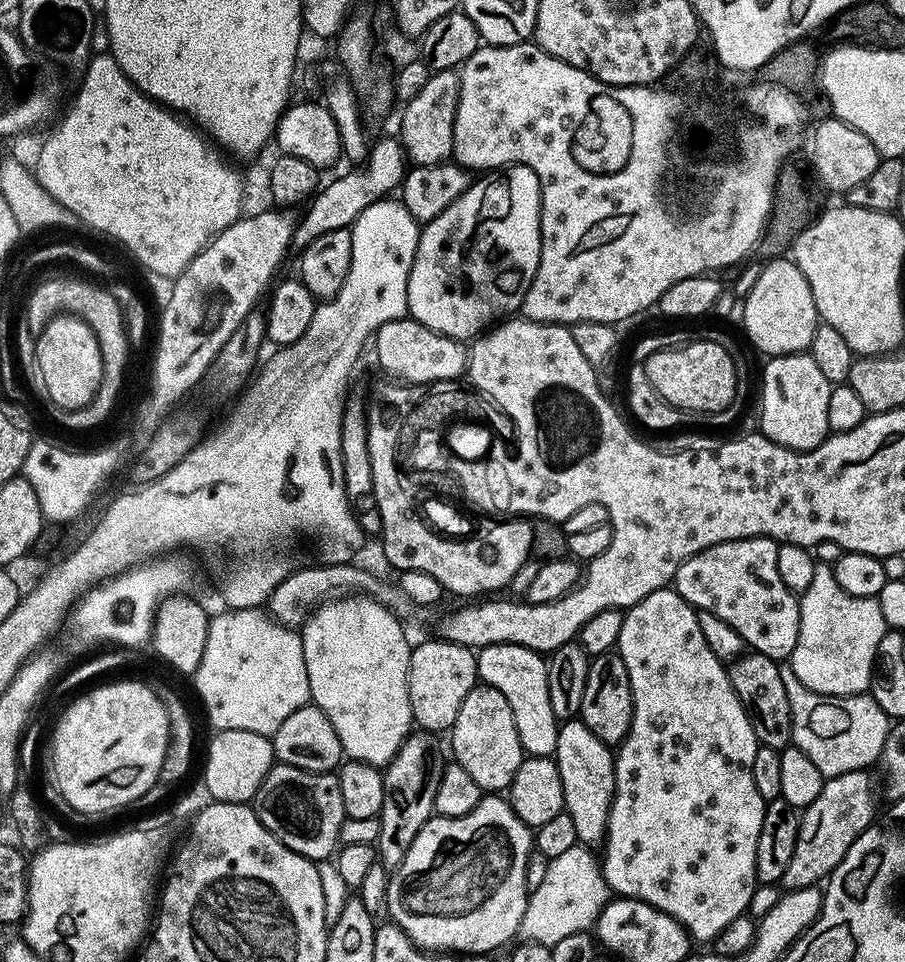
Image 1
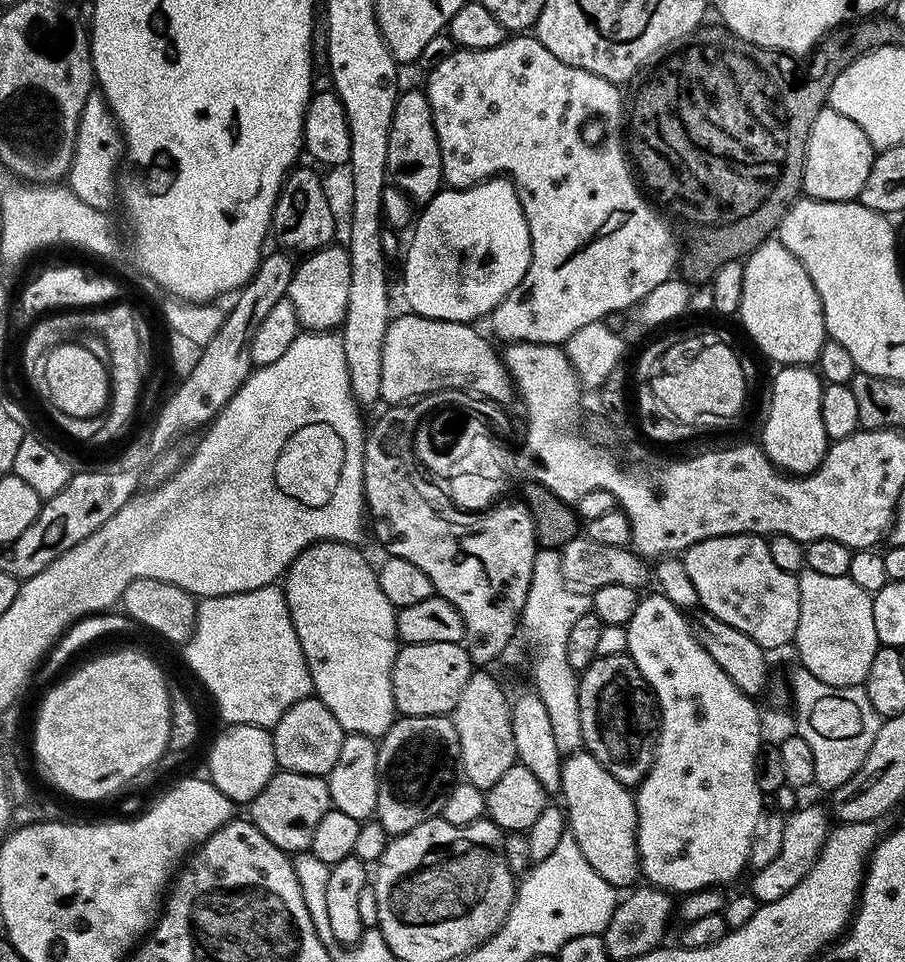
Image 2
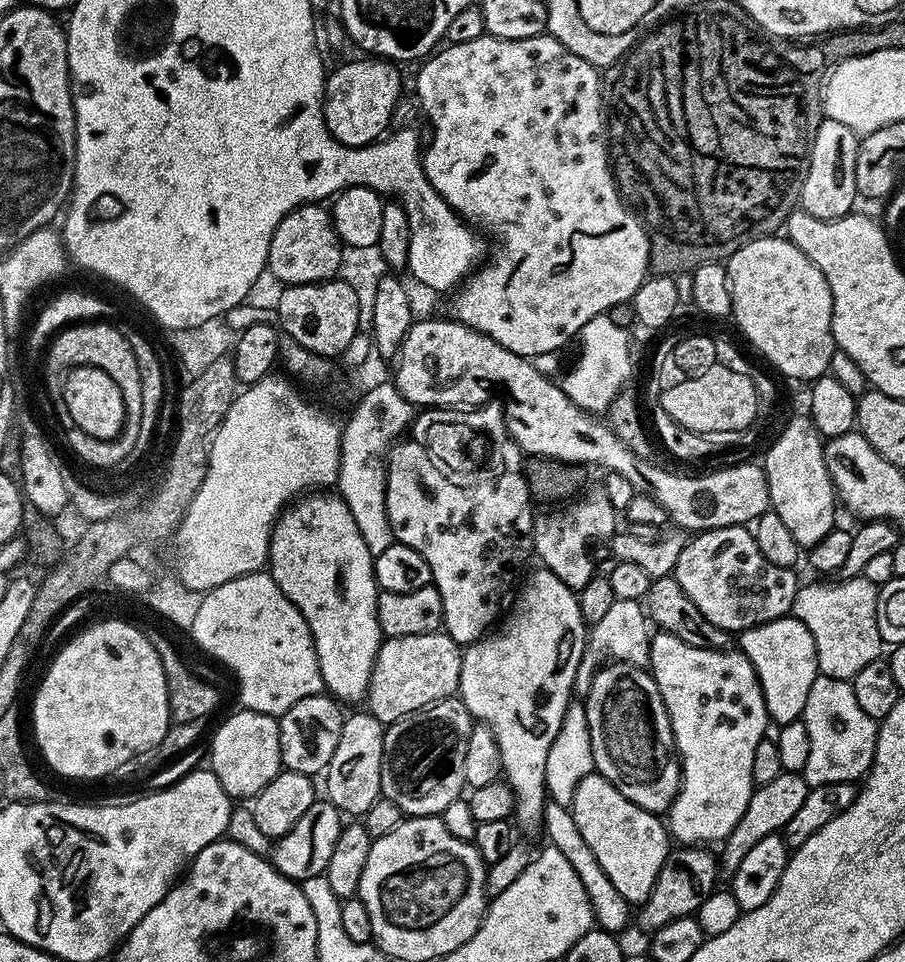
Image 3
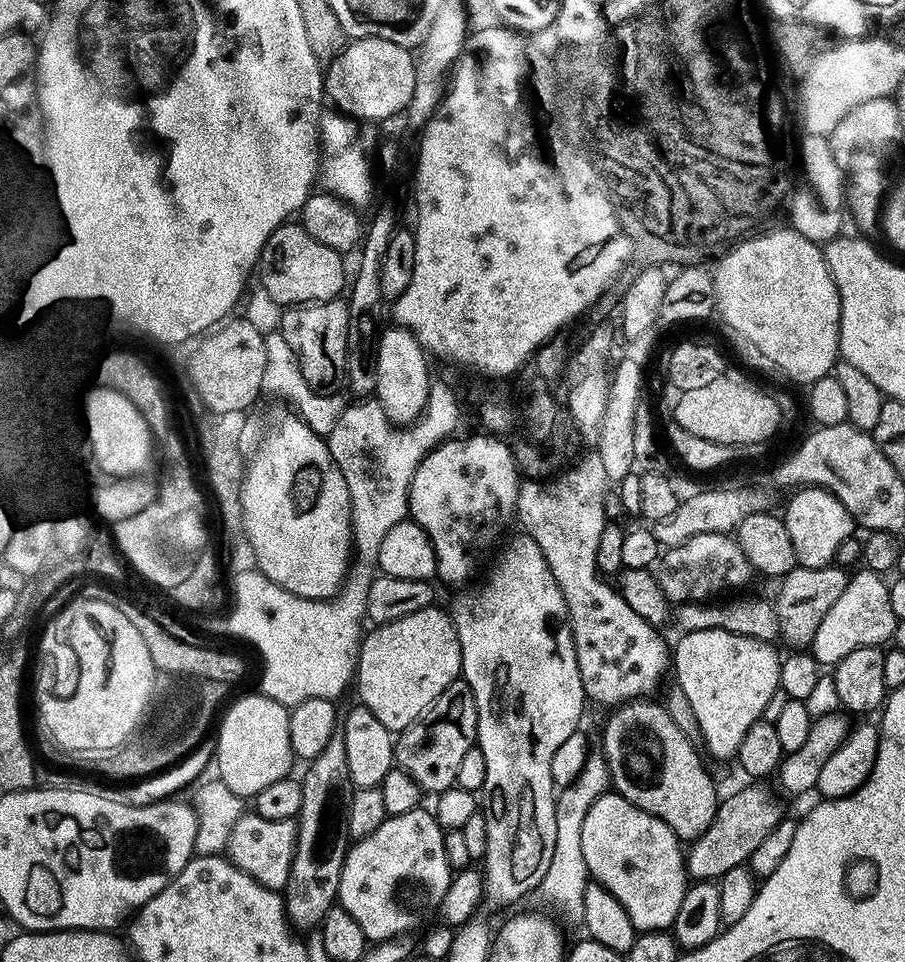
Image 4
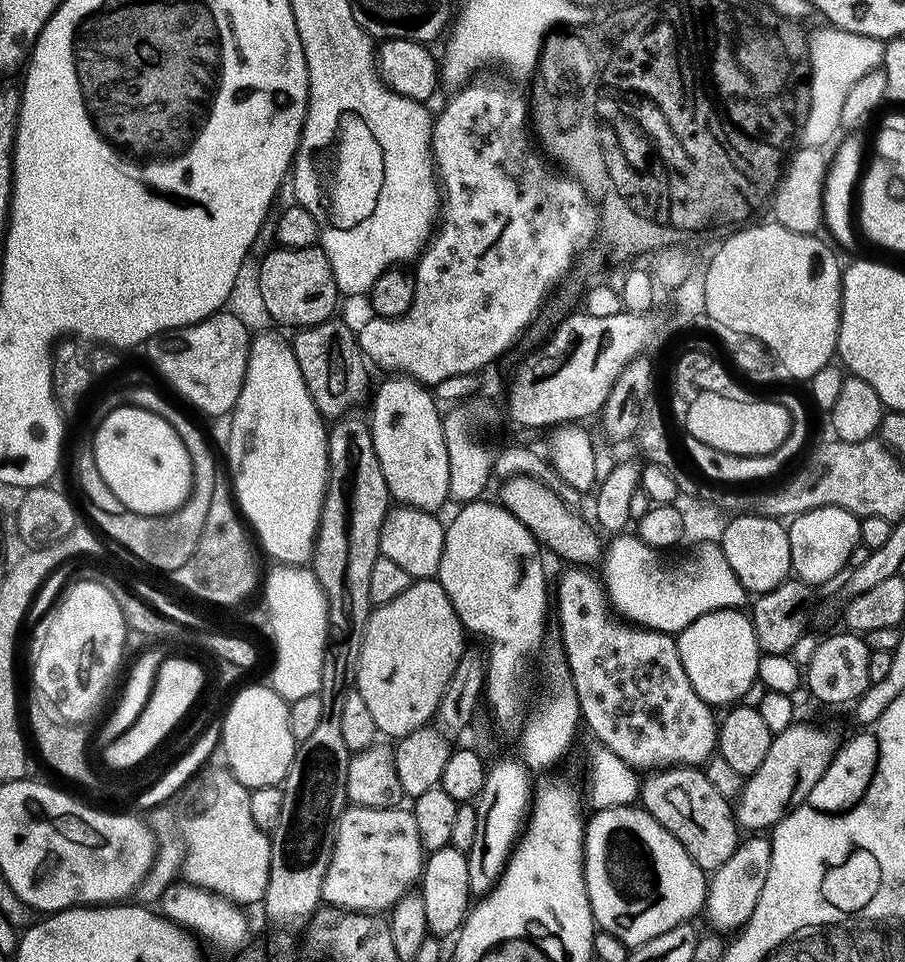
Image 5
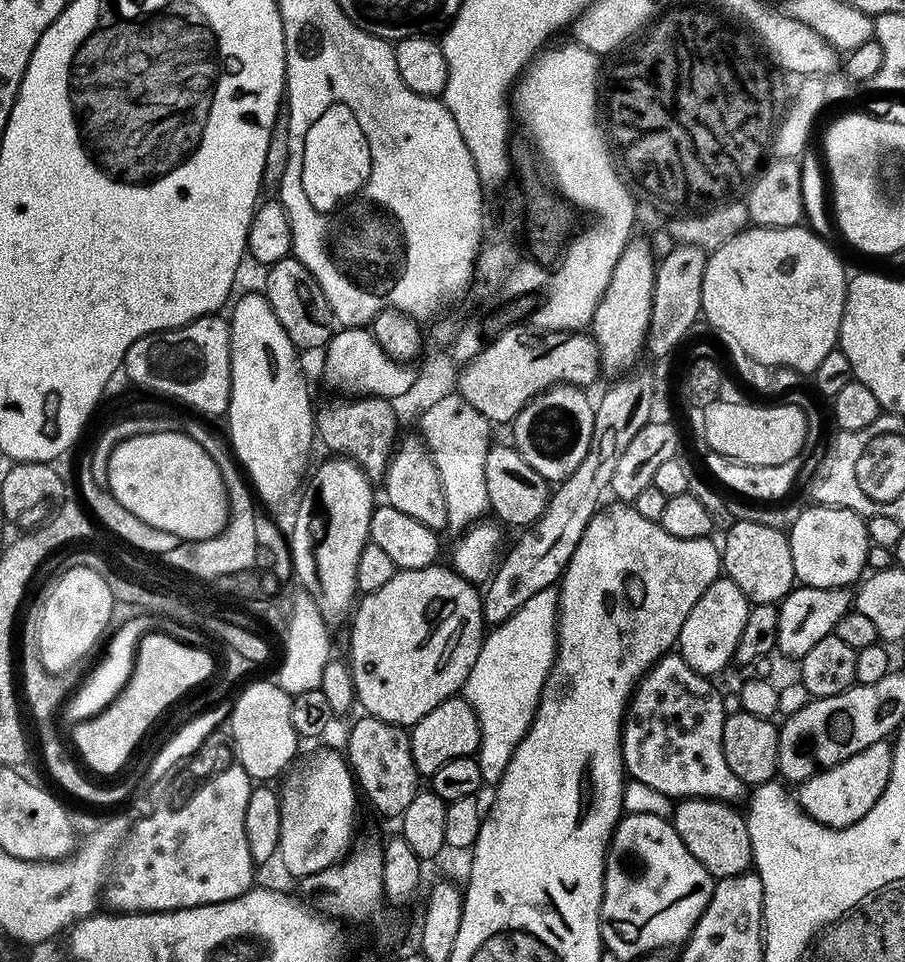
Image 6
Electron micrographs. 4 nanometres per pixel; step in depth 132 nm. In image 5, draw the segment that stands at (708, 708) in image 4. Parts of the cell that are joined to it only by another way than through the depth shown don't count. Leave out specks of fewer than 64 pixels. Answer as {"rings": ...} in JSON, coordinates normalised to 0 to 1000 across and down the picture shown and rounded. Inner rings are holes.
{"rings":[[[803,632],[785,638],[776,638],[762,651],[747,661],[747,670],[754,684],[754,692],[771,721],[781,732],[809,734],[821,729],[831,710],[841,702],[842,679],[831,641],[825,635]]]}

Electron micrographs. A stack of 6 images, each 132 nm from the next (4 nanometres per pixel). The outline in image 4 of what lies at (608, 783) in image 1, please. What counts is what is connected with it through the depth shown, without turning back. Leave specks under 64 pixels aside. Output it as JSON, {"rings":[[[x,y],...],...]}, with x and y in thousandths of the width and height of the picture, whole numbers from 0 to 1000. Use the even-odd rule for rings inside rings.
{"rings":[[[666,825],[652,838],[646,853],[643,854],[642,875],[651,912],[674,929],[678,929],[687,942],[692,942],[692,950],[696,950],[696,958],[701,958],[704,970],[741,966],[754,942],[756,927],[762,921],[762,912],[758,905],[758,890],[754,881],[751,886],[752,874],[740,863],[740,859],[736,859],[726,848],[710,844],[690,827]]]}

